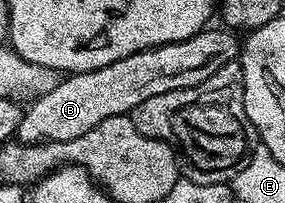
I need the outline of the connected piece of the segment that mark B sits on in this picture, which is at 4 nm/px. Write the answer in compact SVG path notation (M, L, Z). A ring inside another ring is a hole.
M208 26L188 40L147 48L137 54L129 54L129 58L121 58L117 62L113 62L109 66L101 66L97 70L64 75L63 81L51 93L30 101L26 105L17 133L18 139L24 144L42 144L49 140L57 142L72 140L93 130L93 126L97 126L97 122L105 122L105 118L134 113L135 108L141 106L141 102L149 102L149 98L157 98L157 94L169 94L169 90L192 88L205 82L205 78L217 74L217 70L221 70L221 66L236 63L241 56L240 37L226 27L215 27Z

